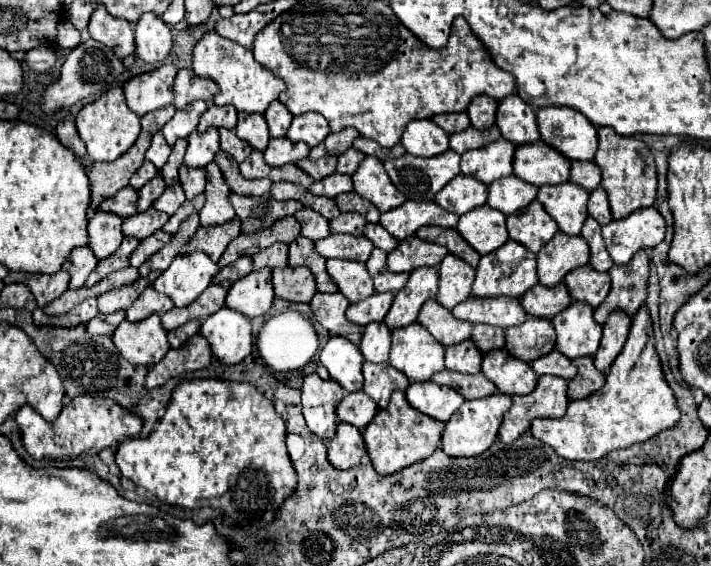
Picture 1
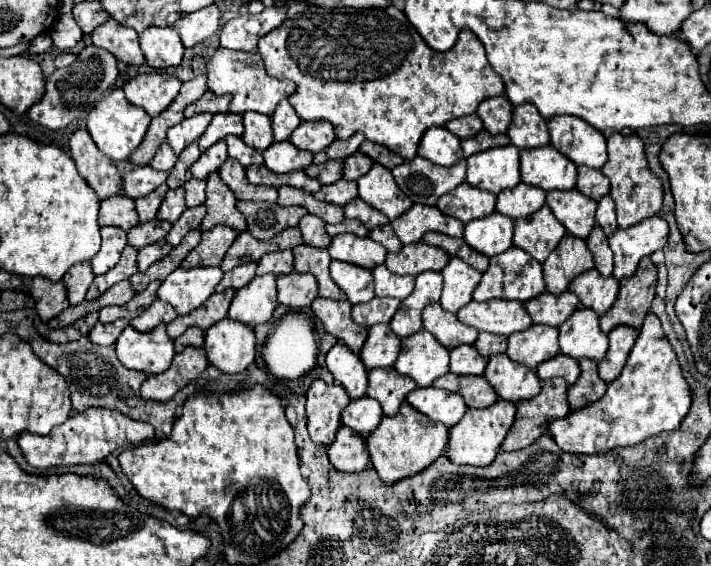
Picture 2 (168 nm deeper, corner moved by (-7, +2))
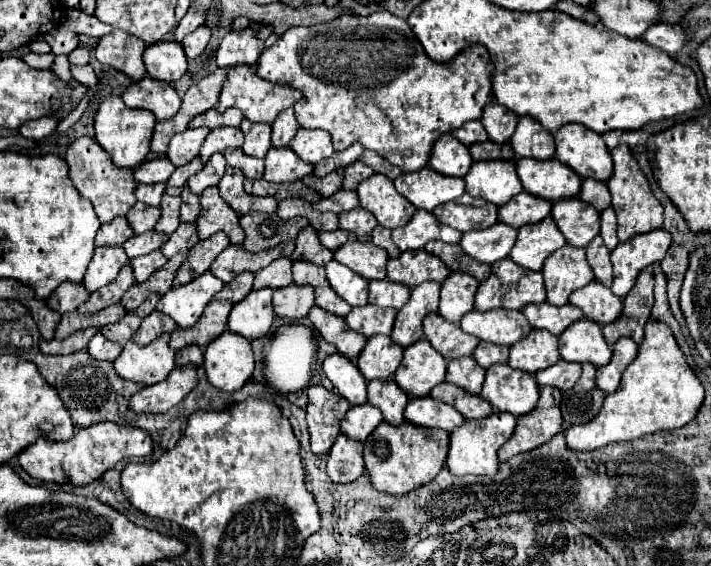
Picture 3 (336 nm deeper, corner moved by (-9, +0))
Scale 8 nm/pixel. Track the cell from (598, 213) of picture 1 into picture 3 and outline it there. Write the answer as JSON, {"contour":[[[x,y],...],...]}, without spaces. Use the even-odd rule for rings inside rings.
{"contour":[[[607,207],[607,209],[601,213],[601,237],[603,237],[603,241],[605,241],[605,245],[607,245],[609,249],[613,249],[613,247],[619,243],[619,239],[617,239],[617,235],[615,235],[615,227],[617,227],[615,211],[613,211],[613,207]]]}

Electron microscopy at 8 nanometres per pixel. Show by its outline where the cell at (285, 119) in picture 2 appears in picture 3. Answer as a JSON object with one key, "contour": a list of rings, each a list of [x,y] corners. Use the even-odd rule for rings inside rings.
{"contour":[[[291,107],[289,109],[283,109],[281,115],[277,115],[277,121],[273,123],[273,133],[271,133],[273,145],[275,147],[289,145],[289,141],[297,133],[297,129],[299,129],[299,123],[297,123],[295,111]]]}

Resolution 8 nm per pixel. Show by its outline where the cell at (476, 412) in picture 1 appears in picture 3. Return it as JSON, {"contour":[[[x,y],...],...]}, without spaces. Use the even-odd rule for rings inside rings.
{"contour":[[[495,411],[485,419],[477,421],[465,421],[461,427],[457,427],[451,433],[451,443],[449,443],[449,455],[447,455],[447,467],[453,475],[487,475],[493,477],[499,469],[499,459],[497,451],[499,447],[513,435],[517,417],[505,411]]]}

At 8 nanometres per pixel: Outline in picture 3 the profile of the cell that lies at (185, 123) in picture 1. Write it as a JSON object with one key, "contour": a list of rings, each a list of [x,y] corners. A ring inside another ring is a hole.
{"contour":[[[197,127],[197,129],[187,129],[181,135],[175,135],[169,143],[167,157],[173,161],[175,167],[181,167],[189,163],[193,157],[199,155],[199,147],[203,145],[209,129],[207,127]]]}

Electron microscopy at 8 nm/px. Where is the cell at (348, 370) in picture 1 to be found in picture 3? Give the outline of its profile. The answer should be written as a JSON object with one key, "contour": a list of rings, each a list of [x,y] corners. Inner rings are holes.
{"contour":[[[333,353],[323,361],[323,373],[335,385],[337,393],[351,405],[361,405],[367,401],[365,377],[359,373],[357,365],[353,365],[347,357],[341,357],[341,353]]]}

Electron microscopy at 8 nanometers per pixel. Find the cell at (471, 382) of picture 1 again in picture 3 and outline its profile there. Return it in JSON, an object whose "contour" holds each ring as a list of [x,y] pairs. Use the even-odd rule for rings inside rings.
{"contour":[[[443,381],[435,389],[431,389],[431,395],[433,395],[433,399],[449,403],[455,409],[459,409],[459,413],[465,419],[483,419],[493,413],[493,407],[489,405],[489,401],[485,401],[483,397],[473,395],[457,385],[449,385],[447,381]]]}

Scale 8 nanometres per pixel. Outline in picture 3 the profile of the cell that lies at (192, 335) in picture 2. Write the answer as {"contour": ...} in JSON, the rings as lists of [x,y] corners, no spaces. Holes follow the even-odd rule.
{"contour":[[[187,345],[185,349],[177,351],[177,365],[187,365],[187,363],[195,363],[195,365],[203,365],[203,349],[199,345]]]}

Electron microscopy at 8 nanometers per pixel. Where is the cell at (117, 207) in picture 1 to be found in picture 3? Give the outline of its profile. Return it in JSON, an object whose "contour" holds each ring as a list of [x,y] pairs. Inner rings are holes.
{"contour":[[[115,217],[113,221],[101,225],[101,229],[97,231],[95,243],[97,245],[123,245],[133,235],[135,233],[133,233],[127,217]]]}

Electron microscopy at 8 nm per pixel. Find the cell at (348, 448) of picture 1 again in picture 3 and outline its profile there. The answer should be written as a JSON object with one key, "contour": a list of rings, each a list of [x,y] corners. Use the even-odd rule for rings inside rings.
{"contour":[[[339,435],[329,451],[327,473],[333,483],[351,483],[365,471],[363,443],[347,435]]]}

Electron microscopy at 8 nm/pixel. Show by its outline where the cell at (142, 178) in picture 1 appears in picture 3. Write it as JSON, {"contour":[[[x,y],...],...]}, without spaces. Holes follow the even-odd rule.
{"contour":[[[137,183],[135,197],[145,205],[159,205],[165,193],[165,183]]]}

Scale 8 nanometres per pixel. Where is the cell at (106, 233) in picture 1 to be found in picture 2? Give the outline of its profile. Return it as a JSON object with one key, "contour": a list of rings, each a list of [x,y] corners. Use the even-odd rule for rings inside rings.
{"contour":[[[103,227],[101,229],[101,239],[103,239],[101,249],[91,259],[93,275],[103,275],[111,267],[115,267],[115,263],[119,263],[121,251],[127,245],[127,233],[123,233],[123,229],[119,229],[119,227]]]}

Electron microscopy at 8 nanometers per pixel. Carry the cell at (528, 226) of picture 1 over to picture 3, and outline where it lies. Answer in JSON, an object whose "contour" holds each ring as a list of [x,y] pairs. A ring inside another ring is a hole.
{"contour":[[[547,215],[545,219],[531,223],[531,225],[523,225],[519,229],[517,241],[515,241],[509,257],[525,269],[541,271],[543,261],[553,251],[563,247],[565,243],[567,241],[565,241],[563,233],[559,231],[559,227],[555,225],[553,217]]]}

